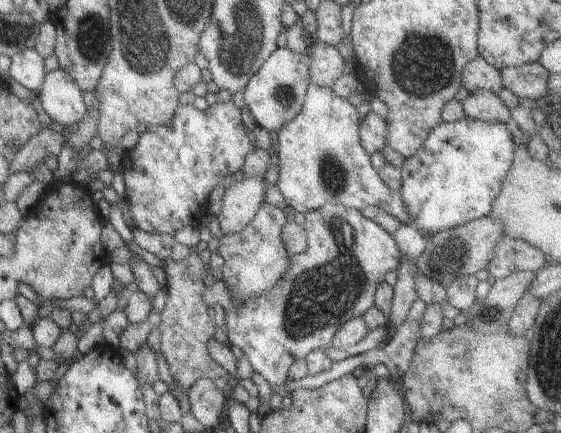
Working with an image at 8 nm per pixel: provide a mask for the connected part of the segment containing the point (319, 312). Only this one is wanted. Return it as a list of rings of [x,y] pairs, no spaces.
[[[324,203],[322,206],[303,214],[302,228],[305,230],[307,246],[301,253],[288,256],[288,266],[276,284],[254,298],[232,306],[230,292],[220,281],[204,287],[202,298],[210,305],[220,304],[224,310],[224,330],[228,344],[238,346],[243,357],[256,374],[260,374],[270,386],[280,386],[287,378],[289,366],[314,349],[326,347],[334,333],[351,318],[361,316],[373,305],[373,294],[378,283],[384,281],[387,271],[394,271],[401,261],[391,233],[382,230],[375,222],[364,218],[358,209]]]

